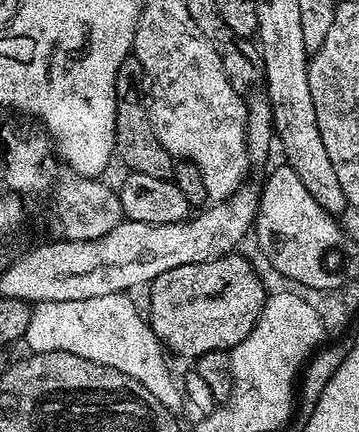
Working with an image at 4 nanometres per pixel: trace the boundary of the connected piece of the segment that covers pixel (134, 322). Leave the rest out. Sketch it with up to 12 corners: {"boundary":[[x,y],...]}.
{"boundary":[[128,293],[35,302],[32,353],[70,351],[179,410],[166,350]]}

